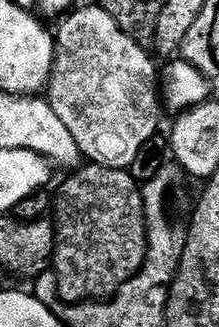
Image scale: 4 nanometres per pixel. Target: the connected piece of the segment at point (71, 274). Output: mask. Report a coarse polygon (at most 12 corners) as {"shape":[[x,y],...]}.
{"shape":[[88,163],[54,193],[56,289],[102,301],[145,268],[142,189]]}

